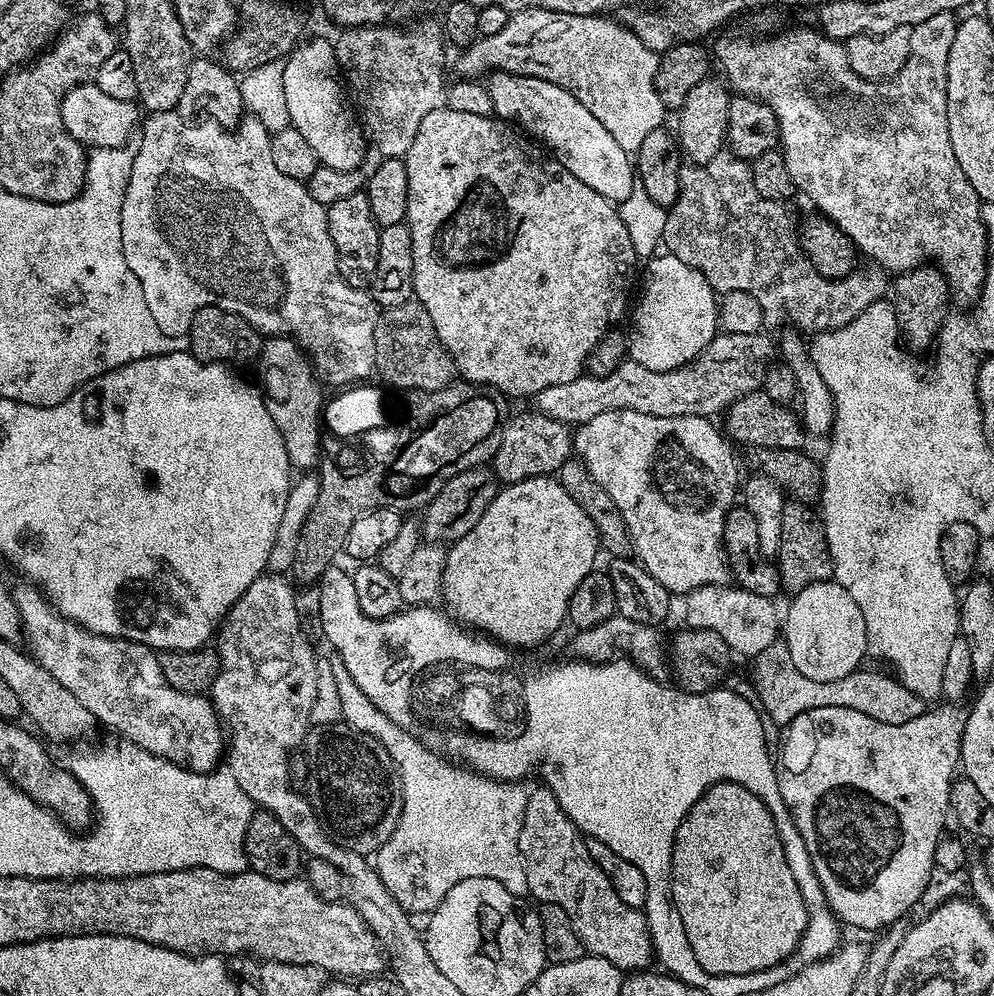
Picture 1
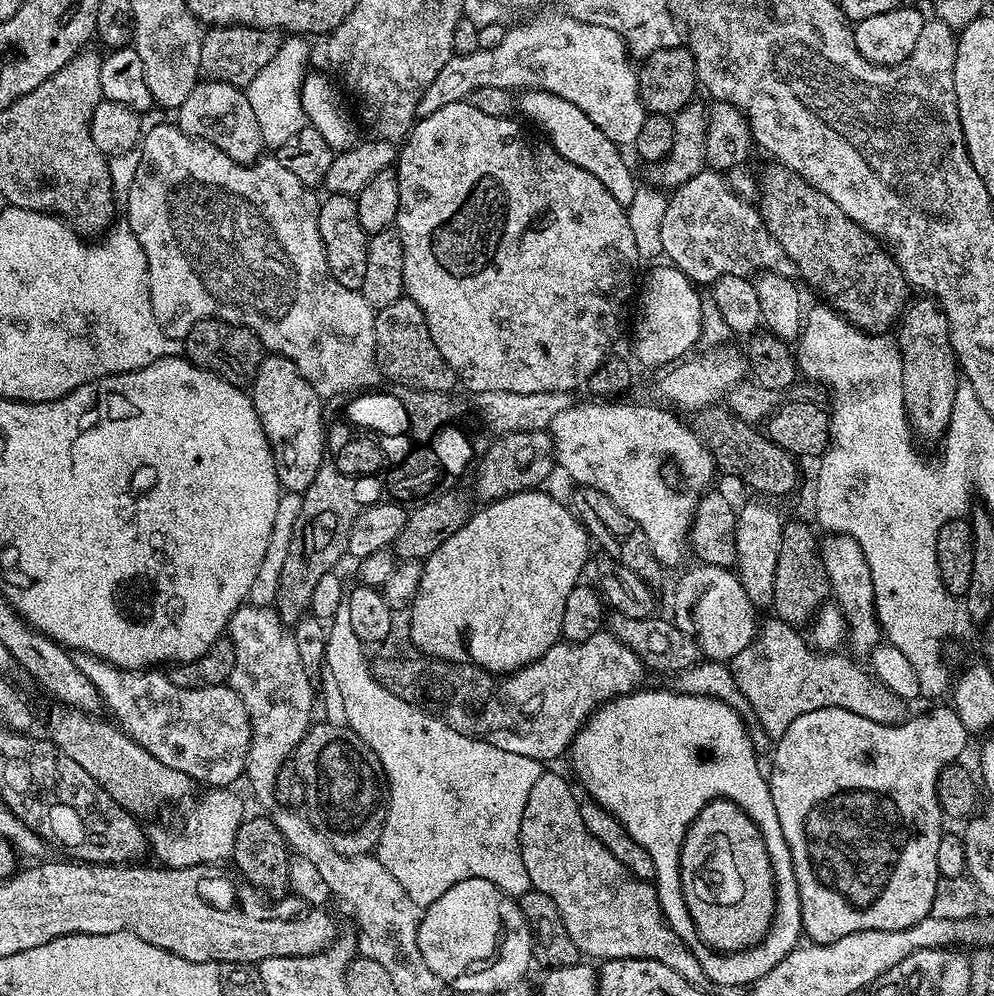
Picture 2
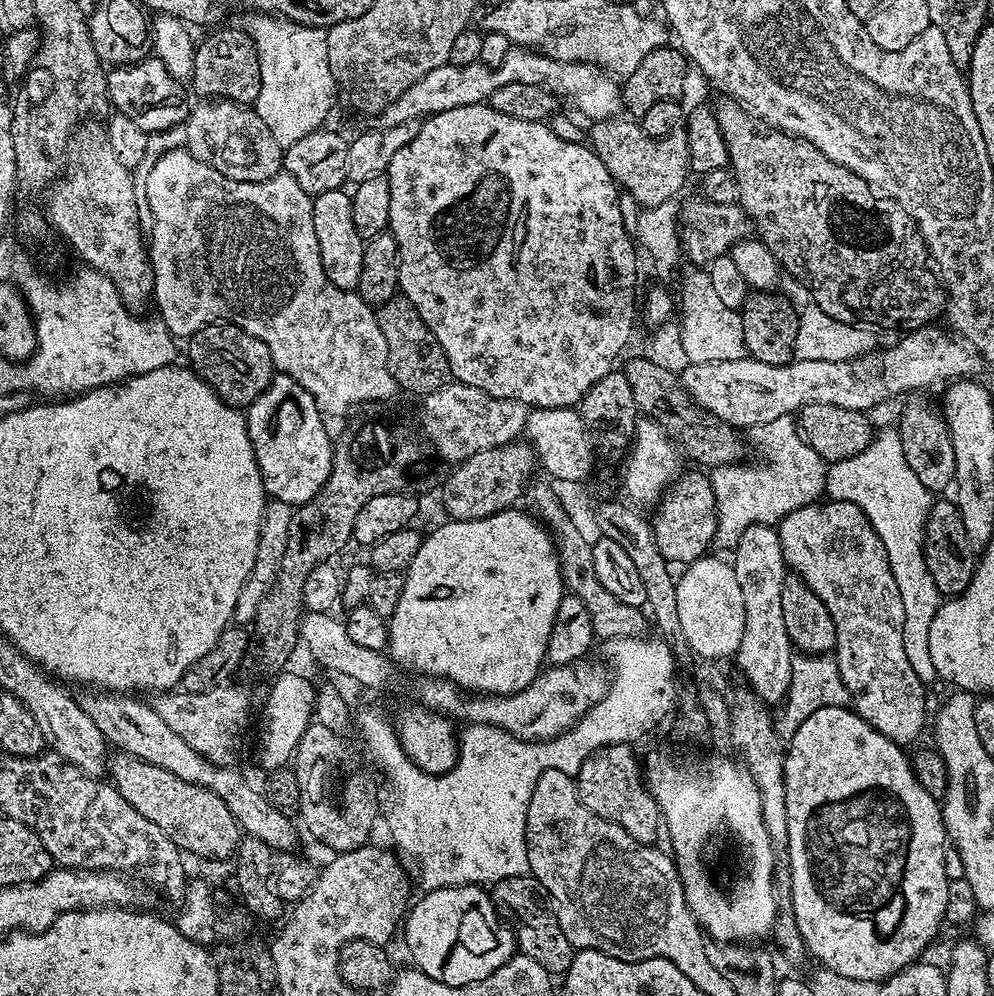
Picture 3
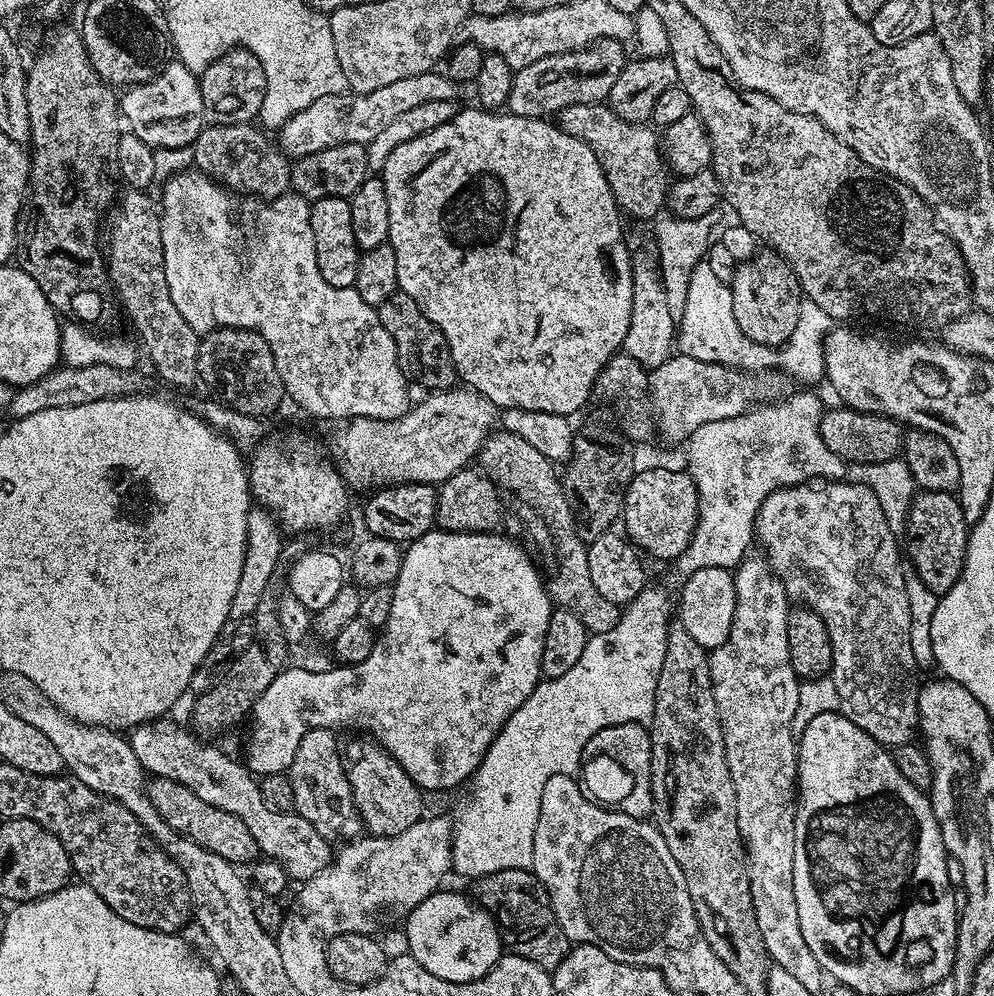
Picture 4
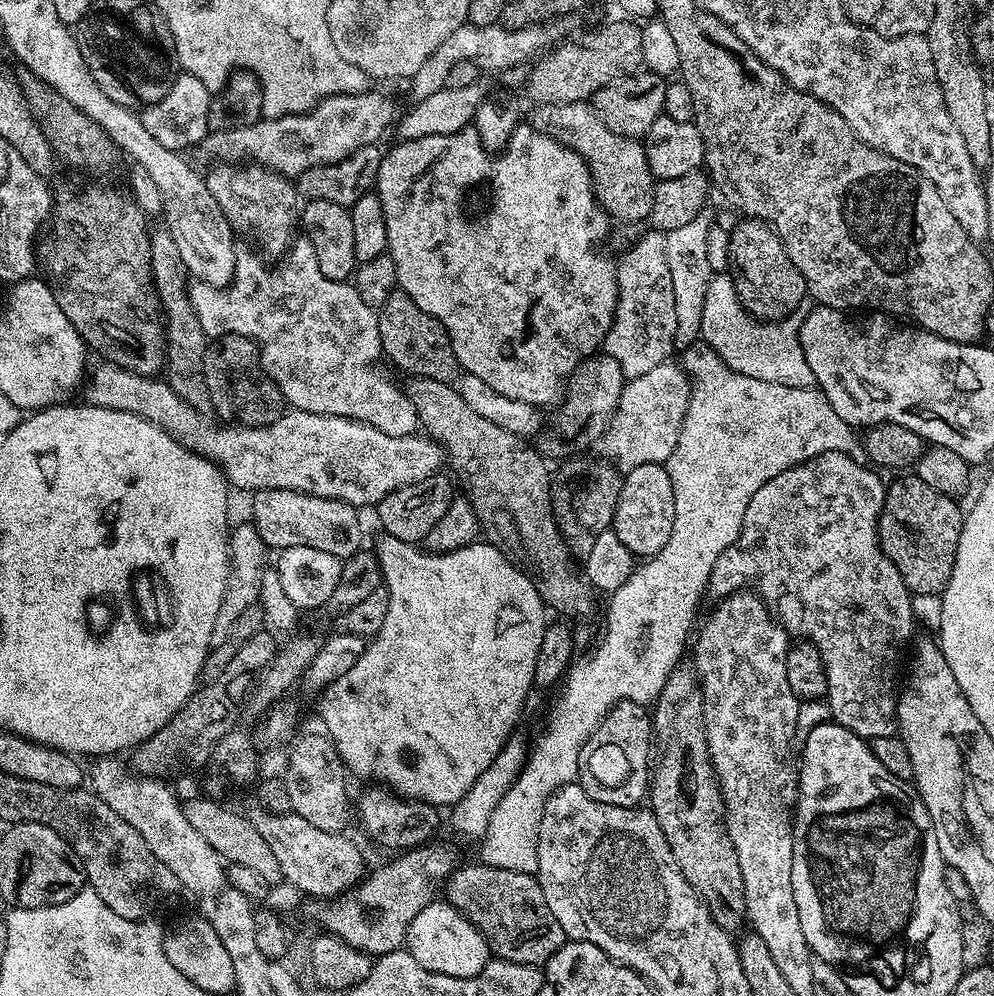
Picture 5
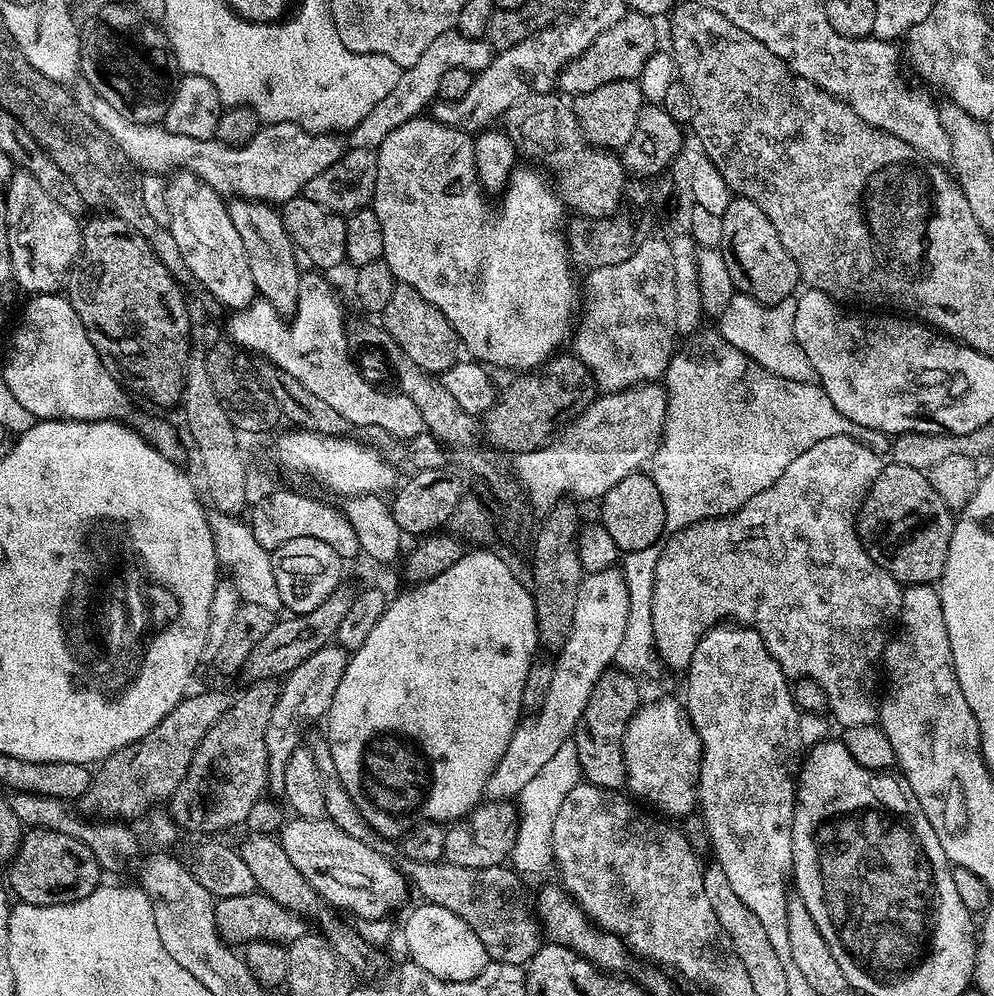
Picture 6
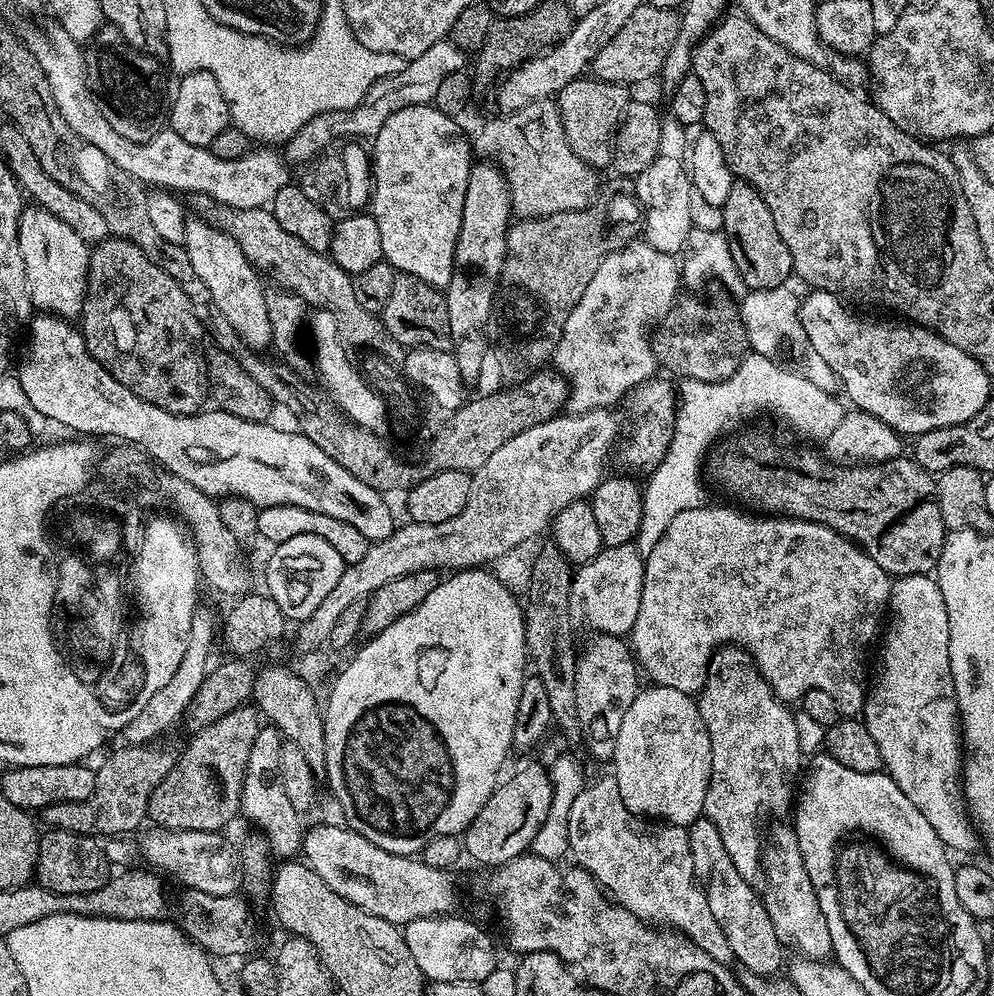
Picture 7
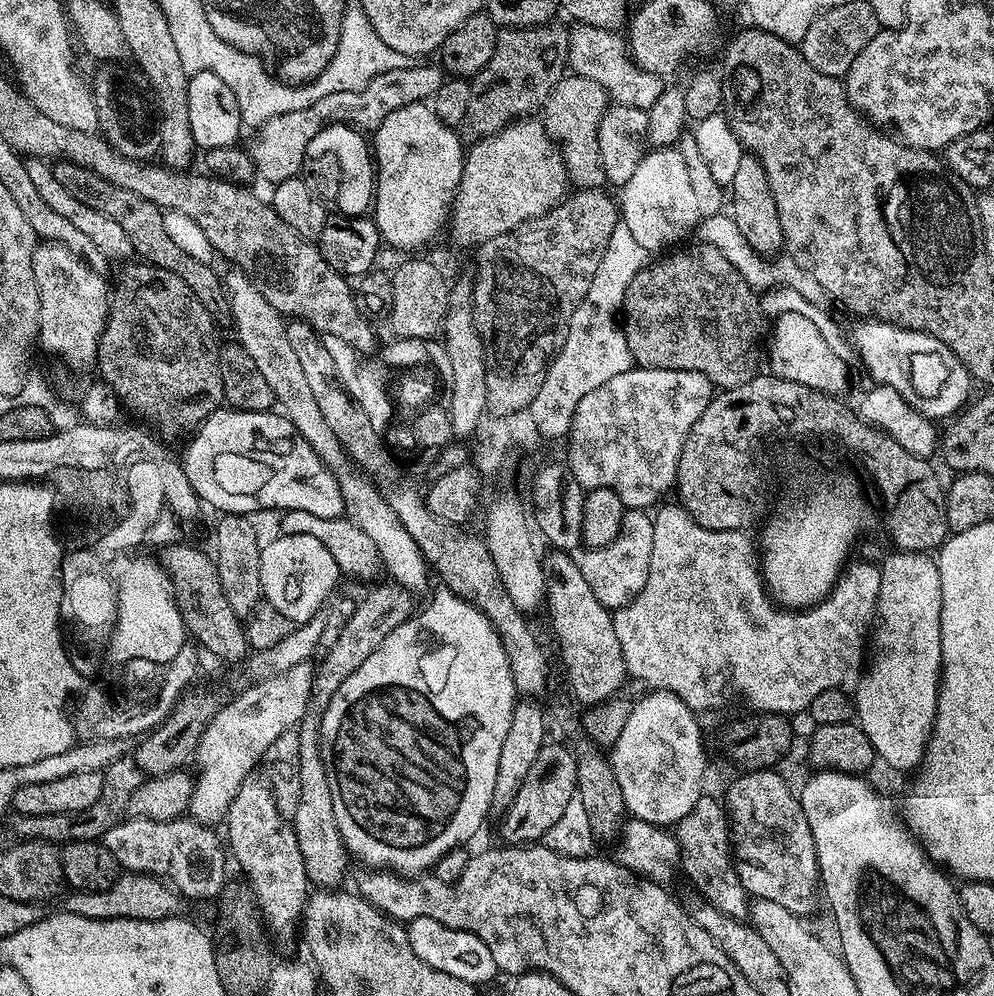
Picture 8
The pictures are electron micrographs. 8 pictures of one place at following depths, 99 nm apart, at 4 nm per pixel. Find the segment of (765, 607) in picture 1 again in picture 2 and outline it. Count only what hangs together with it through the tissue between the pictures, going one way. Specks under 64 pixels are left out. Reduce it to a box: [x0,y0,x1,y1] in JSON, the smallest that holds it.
[673,564,758,662]

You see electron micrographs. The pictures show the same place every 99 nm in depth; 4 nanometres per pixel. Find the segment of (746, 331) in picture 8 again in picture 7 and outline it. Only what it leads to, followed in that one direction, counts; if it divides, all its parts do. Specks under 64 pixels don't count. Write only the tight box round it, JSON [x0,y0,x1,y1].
[652,299,750,382]

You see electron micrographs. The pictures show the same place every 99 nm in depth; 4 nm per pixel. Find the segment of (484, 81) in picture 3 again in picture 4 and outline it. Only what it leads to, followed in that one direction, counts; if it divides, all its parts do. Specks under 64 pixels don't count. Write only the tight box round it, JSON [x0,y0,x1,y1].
[278,70,458,158]

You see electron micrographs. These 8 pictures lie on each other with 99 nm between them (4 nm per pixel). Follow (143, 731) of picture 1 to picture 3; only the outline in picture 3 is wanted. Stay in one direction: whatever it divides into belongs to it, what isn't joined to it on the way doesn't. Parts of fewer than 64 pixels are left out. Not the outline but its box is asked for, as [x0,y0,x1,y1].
[150,686,248,768]

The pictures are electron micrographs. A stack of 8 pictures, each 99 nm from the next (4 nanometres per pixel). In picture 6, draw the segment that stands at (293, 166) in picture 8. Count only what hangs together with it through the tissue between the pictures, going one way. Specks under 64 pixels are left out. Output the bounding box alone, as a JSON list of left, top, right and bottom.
[351,30,494,150]

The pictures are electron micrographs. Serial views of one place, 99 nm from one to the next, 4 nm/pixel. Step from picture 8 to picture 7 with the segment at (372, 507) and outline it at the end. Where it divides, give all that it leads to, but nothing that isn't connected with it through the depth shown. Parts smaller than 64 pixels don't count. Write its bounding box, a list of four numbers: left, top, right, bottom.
[184,218,273,350]

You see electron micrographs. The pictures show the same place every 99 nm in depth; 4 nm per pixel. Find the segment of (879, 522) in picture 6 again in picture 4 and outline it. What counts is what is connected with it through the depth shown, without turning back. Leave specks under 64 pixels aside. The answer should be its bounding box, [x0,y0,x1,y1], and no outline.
[906,491,970,598]

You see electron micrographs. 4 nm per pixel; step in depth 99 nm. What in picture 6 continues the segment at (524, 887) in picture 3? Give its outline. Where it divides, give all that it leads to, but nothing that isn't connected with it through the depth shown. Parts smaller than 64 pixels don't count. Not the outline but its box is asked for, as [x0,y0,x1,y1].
[308,735,542,966]

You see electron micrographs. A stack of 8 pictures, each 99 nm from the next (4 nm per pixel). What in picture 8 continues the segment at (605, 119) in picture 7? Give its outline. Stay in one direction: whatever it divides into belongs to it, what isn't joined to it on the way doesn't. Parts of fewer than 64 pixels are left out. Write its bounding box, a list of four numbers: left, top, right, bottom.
[542,74,610,189]

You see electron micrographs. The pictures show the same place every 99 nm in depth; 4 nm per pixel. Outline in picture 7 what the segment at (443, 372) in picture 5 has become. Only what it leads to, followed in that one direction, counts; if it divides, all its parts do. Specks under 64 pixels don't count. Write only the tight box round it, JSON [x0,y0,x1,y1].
[382,272,452,351]

